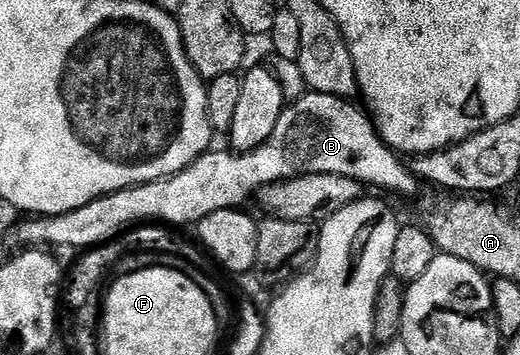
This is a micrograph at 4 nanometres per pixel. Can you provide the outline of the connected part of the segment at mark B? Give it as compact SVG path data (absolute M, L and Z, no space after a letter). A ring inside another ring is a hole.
M313 92L303 93L282 107L280 120L276 120L276 128L272 128L272 136L264 140L254 150L231 152L229 149L211 149L201 154L188 168L181 170L170 178L161 178L148 184L133 186L127 190L117 190L103 198L84 204L84 208L76 208L67 214L53 216L30 216L22 227L19 225L18 238L27 247L54 248L50 246L71 246L74 252L85 252L104 242L113 242L123 232L137 227L139 224L165 224L167 227L190 226L197 227L204 216L212 216L212 212L220 212L231 208L242 208L246 201L253 199L263 186L273 182L283 182L285 178L295 178L301 174L335 174L348 176L362 183L363 187L375 186L378 190L387 190L390 194L414 194L420 186L420 180L414 175L413 169L406 166L401 157L391 150L377 130L365 109L354 107L353 101L327 94Z

